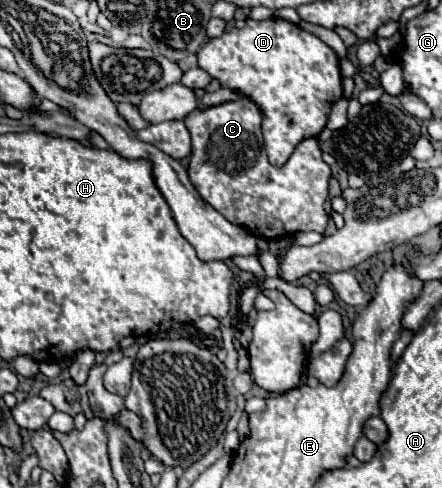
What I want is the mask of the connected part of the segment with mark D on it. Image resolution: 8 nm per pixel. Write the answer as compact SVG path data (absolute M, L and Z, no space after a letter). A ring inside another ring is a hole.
M272 17L266 21L248 19L244 29L230 27L220 37L210 39L198 51L198 67L202 67L212 79L220 81L222 87L238 91L240 95L248 97L256 103L262 111L262 135L268 153L268 161L272 165L284 165L296 145L308 137L318 137L320 131L326 127L326 119L330 107L342 97L342 73L340 73L340 59L324 41L316 35L302 31L298 25L288 23L284 19Z

